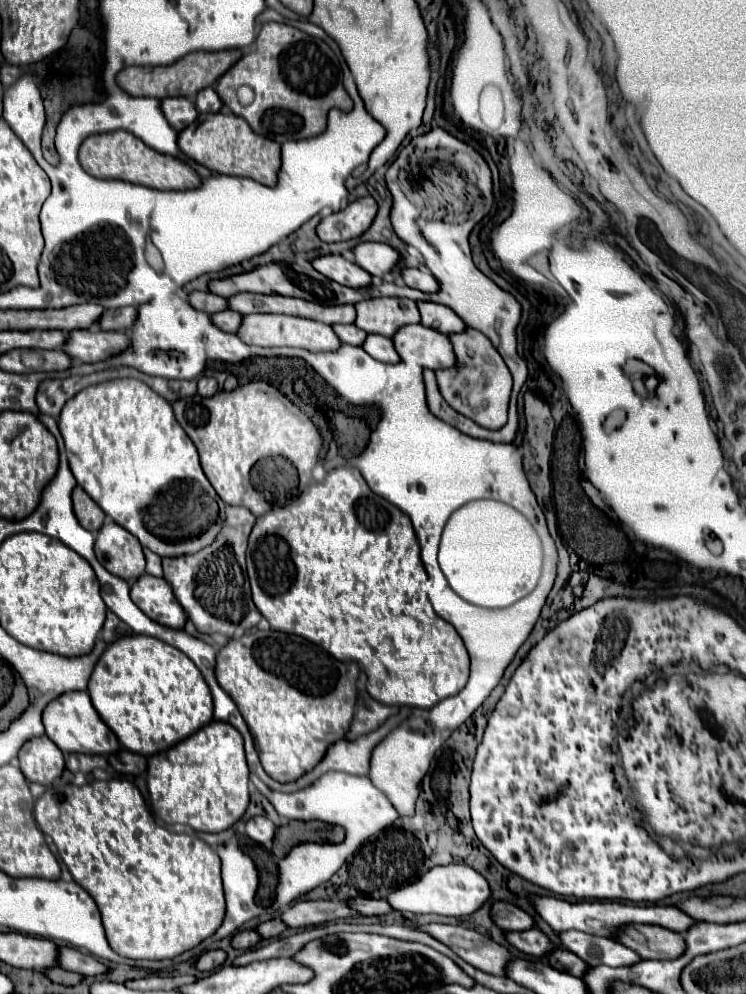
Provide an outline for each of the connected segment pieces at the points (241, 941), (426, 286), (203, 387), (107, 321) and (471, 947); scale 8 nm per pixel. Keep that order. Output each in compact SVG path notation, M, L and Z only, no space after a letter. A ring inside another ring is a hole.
M242 930L242 932L238 932L238 934L234 934L232 936L232 948L238 948L238 950L248 950L248 948L252 948L254 944L258 944L262 938L254 932L254 930Z
M404 268L400 274L402 274L404 284L410 286L410 288L418 288L422 292L436 292L438 290L438 282L428 272L414 270L414 268Z
M202 376L200 380L198 380L198 394L200 396L212 396L212 394L216 394L218 392L218 382L216 382L216 378L206 378L206 376Z
M118 308L118 310L104 310L98 324L94 324L100 330L118 330L124 332L132 326L136 318L136 308Z
M424 924L416 926L416 930L434 936L474 968L494 976L504 976L504 966L510 960L510 954L504 946L496 944L488 936L482 936L476 930L448 924Z

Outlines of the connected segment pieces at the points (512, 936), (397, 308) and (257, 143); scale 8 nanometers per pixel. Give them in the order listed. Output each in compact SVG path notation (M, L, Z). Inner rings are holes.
M530 928L528 932L508 932L506 940L510 946L518 948L520 952L530 954L530 956L538 956L538 958L542 958L546 952L552 950L550 940L534 928Z
M370 298L354 304L354 324L368 334L392 336L404 324L420 322L414 300L408 298Z
M232 112L200 114L194 124L186 126L178 134L178 148L194 162L206 166L216 174L244 176L252 178L264 186L274 186L280 168L280 144L258 136L250 130L246 120L234 116Z

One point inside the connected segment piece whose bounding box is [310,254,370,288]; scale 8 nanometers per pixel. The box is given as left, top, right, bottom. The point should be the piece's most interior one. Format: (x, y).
(336, 268)

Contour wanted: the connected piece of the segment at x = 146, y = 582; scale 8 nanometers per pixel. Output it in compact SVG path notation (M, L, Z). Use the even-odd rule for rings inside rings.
M142 574L130 586L130 598L154 622L160 622L170 628L184 628L184 610L176 602L174 592L164 578Z

